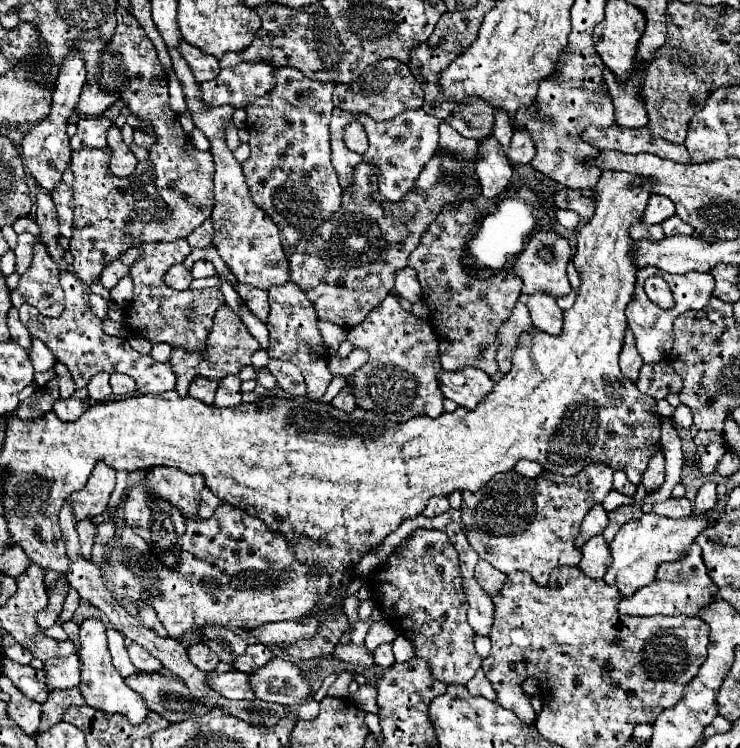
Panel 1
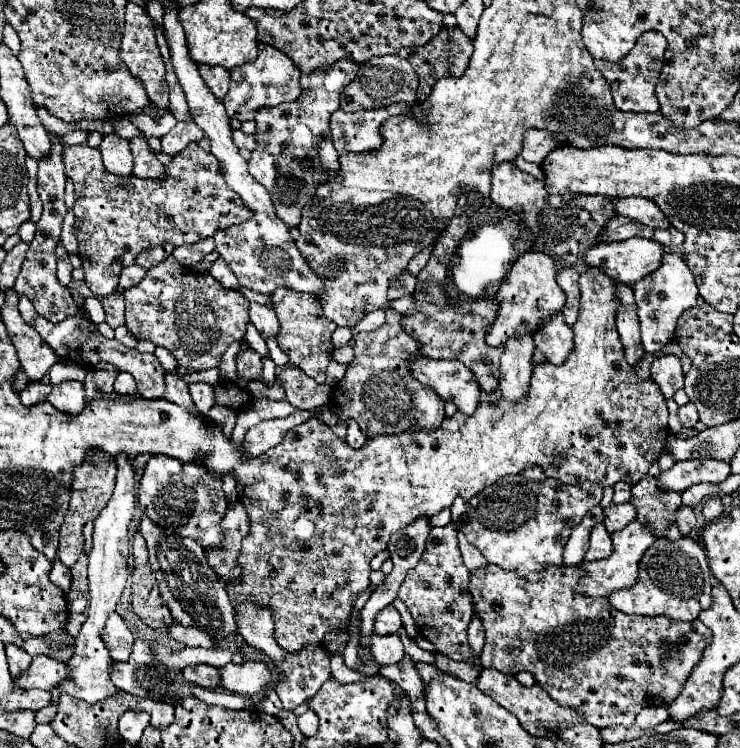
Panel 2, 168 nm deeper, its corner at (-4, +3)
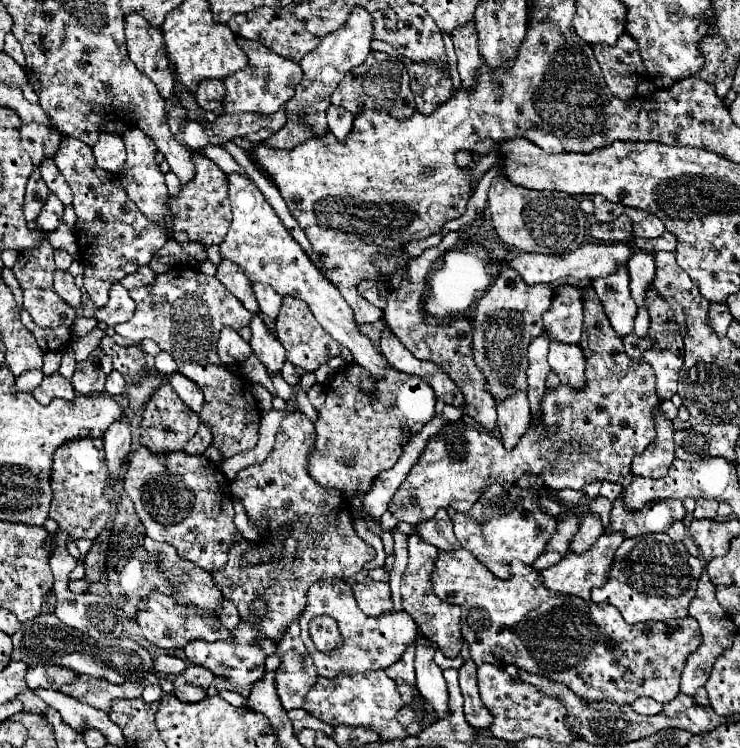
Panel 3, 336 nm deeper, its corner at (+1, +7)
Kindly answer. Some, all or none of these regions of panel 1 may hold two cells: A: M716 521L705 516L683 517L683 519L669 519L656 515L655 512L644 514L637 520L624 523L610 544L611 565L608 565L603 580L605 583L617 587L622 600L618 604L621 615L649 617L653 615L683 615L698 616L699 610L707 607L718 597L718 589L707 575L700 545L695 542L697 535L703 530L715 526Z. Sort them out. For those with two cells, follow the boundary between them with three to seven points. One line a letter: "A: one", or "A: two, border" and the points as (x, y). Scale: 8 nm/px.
A: two, border (694, 541), (683, 556), (663, 561), (655, 569), (653, 580), (631, 596), (622, 599)

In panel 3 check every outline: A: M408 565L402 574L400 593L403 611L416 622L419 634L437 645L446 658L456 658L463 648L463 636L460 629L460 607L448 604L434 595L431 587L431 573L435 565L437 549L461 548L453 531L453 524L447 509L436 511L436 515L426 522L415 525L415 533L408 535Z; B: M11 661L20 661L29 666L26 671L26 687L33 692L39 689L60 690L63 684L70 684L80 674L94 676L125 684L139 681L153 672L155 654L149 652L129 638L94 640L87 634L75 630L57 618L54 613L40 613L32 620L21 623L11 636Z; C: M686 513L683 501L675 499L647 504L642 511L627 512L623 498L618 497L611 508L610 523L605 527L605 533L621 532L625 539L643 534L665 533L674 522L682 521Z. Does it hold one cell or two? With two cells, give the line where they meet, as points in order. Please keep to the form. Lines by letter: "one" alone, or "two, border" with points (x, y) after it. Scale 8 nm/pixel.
A: two, border (415, 532), (420, 538), (430, 543), (436, 549)
B: two, border (29, 667), (39, 664), (62, 665), (77, 674)
C: one

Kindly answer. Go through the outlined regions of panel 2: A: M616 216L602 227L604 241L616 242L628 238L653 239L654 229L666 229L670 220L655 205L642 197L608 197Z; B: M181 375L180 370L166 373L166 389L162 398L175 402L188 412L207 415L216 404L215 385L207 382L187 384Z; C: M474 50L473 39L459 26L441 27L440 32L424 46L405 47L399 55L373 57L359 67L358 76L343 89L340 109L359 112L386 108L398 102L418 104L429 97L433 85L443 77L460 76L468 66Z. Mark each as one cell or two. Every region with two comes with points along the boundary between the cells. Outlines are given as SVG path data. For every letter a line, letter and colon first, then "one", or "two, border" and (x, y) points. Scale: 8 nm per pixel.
A: two, border (616, 215), (622, 214), (641, 221), (653, 229)
B: two, border (189, 384), (188, 391), (197, 412)
C: two, border (397, 55), (404, 57), (416, 73), (418, 81), (416, 100), (418, 102)

